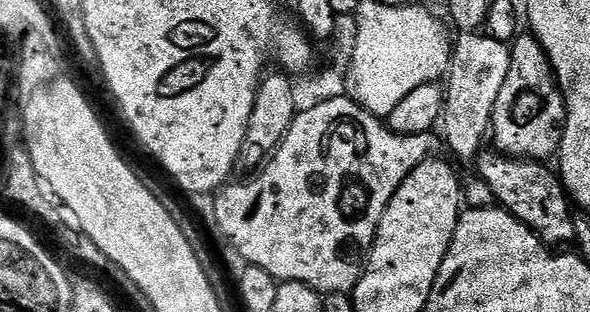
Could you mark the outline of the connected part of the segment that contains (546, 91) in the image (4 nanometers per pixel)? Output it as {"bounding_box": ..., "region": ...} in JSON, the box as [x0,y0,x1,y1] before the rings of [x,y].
{"bounding_box":[491,33,565,160],"region":[[[531,33],[518,34],[510,48],[510,68],[507,81],[499,92],[498,101],[492,117],[491,139],[494,139],[496,150],[506,157],[522,159],[548,160],[548,155],[556,156],[561,150],[561,137],[565,121],[565,96],[557,85],[557,76],[553,74],[553,66],[543,49],[541,42]]]}

